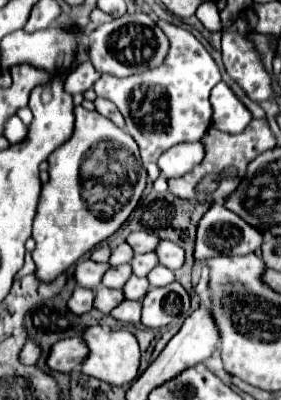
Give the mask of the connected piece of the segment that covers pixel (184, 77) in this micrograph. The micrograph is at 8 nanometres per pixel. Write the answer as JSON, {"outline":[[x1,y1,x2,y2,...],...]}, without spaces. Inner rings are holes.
{"outline":[[157,19,157,27,167,35,169,39,169,53,163,59,163,63,155,69,149,69,139,75,131,77,113,77,113,75,101,75,99,81,95,83,95,93,103,99,113,101,119,111,125,117,125,129,127,133,137,141,143,165,155,163,161,153,165,153,169,147,185,141,199,141,201,135,209,129,211,125,211,105,209,105,209,91,221,81,219,67,215,65,213,57,209,51,183,27,167,23,163,19],[135,87,157,87,161,91,167,91,169,95,169,111,165,113,163,119,147,119,151,113,133,113,129,101,131,101,131,91]]}

